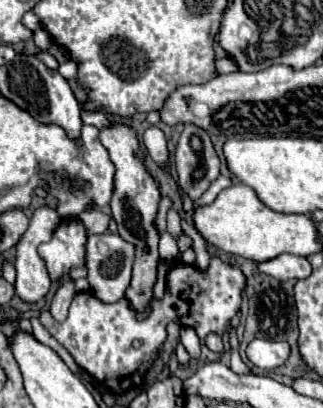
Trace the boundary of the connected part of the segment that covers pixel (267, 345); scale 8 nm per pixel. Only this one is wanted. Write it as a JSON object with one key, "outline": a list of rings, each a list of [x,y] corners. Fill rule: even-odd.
{"outline":[[[252,340],[246,348],[246,356],[248,360],[262,368],[278,368],[286,362],[290,352],[290,346],[286,342],[272,342],[272,340]]]}

